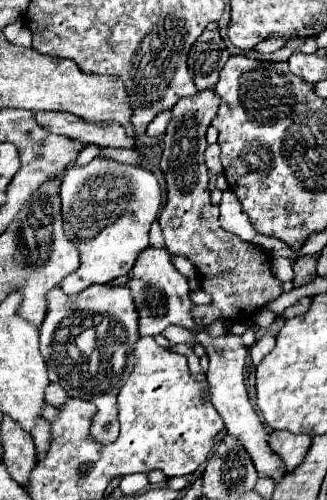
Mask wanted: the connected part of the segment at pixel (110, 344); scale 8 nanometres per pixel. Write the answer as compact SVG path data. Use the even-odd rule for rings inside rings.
M89 285L85 291L67 295L61 287L53 287L47 295L49 311L41 325L41 355L47 363L49 381L61 385L69 397L79 397L97 405L99 413L93 419L91 437L99 443L111 443L119 435L117 395L133 371L133 351L139 335L139 313L135 309L131 291L119 285ZM93 317L97 333L97 347L89 357L71 361L73 329L83 329L83 321ZM127 339L127 341L125 341Z

